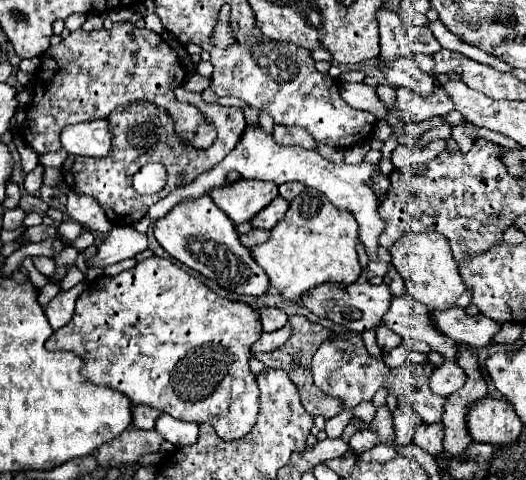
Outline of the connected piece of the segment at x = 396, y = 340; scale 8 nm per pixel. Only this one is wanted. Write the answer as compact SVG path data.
M380 324L380 326L376 328L376 344L380 346L380 350L388 352L388 350L396 348L400 342L402 342L402 338L400 338L396 332L392 332L390 328L386 328L384 324Z

